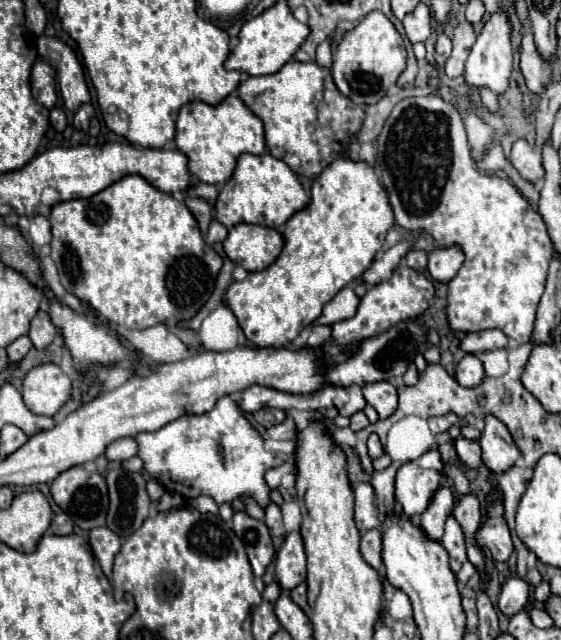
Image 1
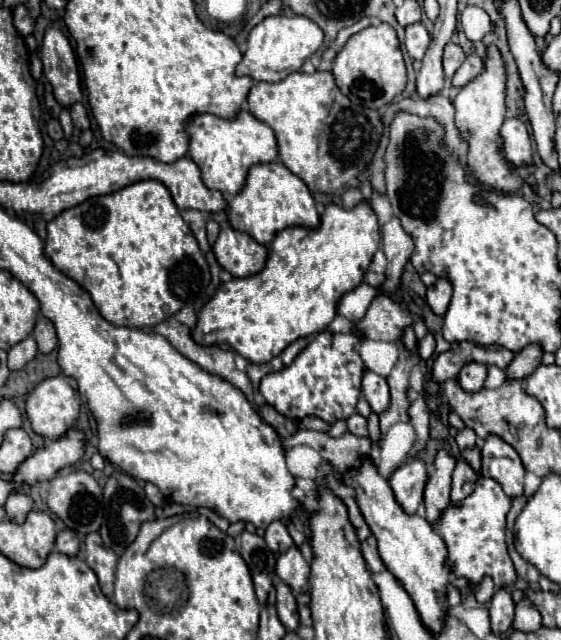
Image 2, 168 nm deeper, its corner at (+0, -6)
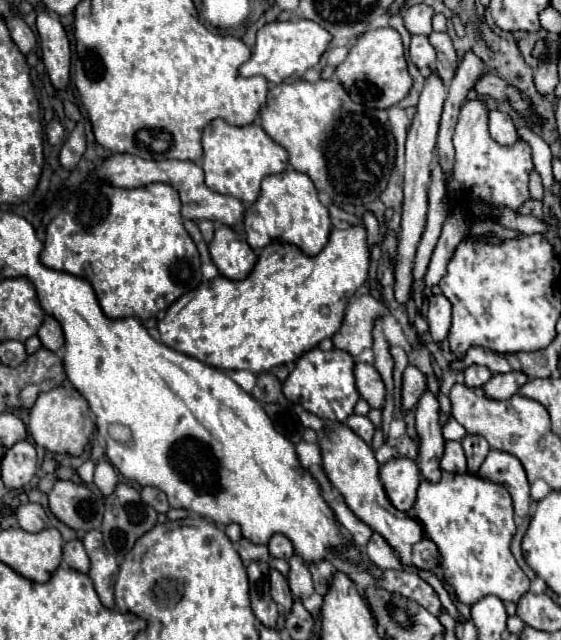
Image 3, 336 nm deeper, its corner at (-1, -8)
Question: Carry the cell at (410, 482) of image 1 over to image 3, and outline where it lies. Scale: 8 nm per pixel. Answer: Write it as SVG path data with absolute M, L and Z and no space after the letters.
M394 457L380 465L380 481L384 485L386 497L398 511L406 513L412 509L420 481L418 465L412 459Z

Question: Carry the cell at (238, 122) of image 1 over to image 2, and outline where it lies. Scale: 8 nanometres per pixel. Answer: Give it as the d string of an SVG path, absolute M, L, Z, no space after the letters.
M241 109L235 119L221 119L211 113L195 115L187 123L185 131L189 135L189 157L199 165L203 183L221 193L239 193L251 165L271 163L277 159L275 133L247 109Z

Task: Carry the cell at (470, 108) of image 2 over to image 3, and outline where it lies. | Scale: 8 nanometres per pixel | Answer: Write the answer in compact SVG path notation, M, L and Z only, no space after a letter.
M480 99L462 105L458 115L458 125L452 137L456 155L450 177L446 181L446 193L464 191L472 201L482 201L486 205L502 205L518 211L528 199L528 175L532 173L532 149L530 145L500 145L488 133L486 105Z

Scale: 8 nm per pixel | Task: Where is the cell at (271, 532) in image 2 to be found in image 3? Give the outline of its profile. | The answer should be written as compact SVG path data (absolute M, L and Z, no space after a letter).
M280 533L272 535L272 539L270 539L270 543L268 543L268 549L270 549L270 555L272 555L272 557L286 559L286 561L294 555L294 547L292 547L290 539L284 537L284 535L280 535Z

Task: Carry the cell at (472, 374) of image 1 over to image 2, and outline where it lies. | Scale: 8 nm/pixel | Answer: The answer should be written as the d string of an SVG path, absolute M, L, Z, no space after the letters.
M467 363L459 375L457 375L457 381L459 385L469 391L469 393L477 393L483 389L483 383L485 383L485 377L487 377L487 367L481 365L481 363Z

